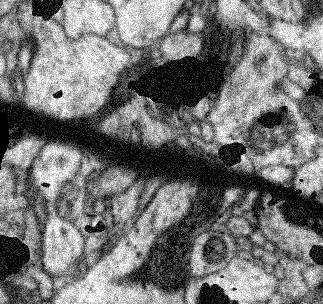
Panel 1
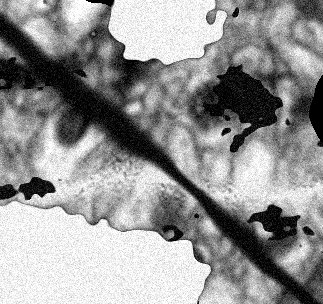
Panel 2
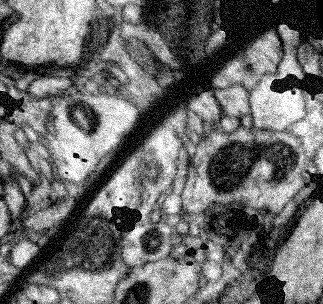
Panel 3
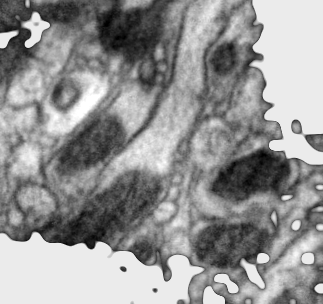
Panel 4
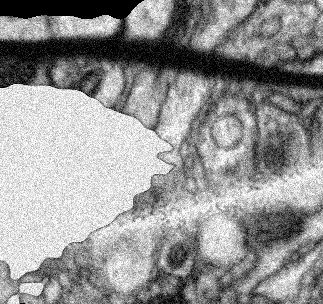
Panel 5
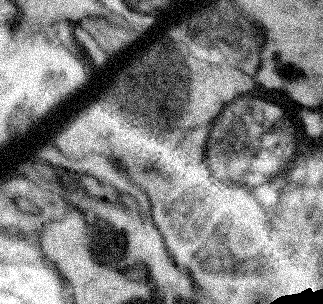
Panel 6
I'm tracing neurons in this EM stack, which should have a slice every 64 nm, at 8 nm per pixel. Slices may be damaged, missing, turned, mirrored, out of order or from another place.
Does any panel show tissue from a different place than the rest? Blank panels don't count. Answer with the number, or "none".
6

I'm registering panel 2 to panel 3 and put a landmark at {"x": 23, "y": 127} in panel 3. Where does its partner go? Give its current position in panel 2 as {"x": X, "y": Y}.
{"x": 12, "y": 153}

